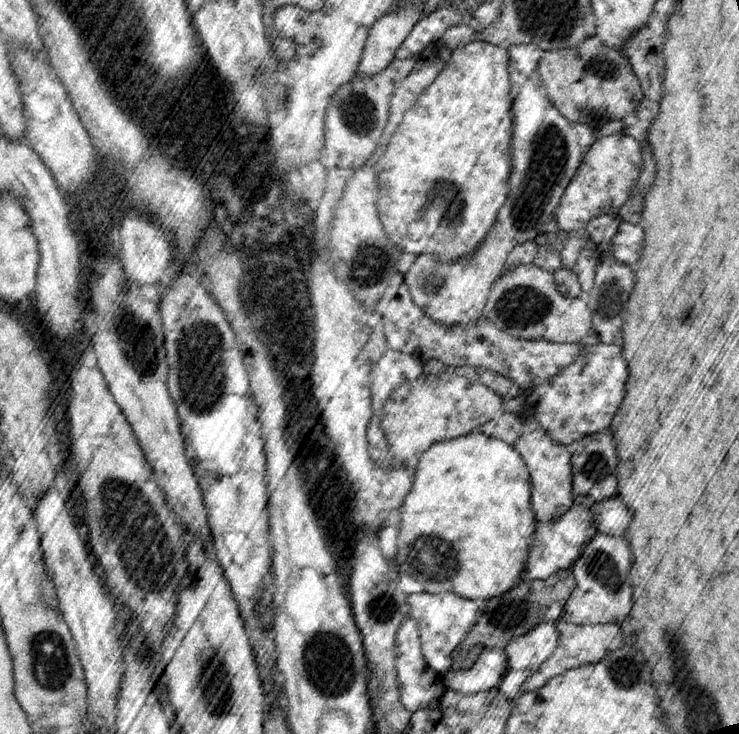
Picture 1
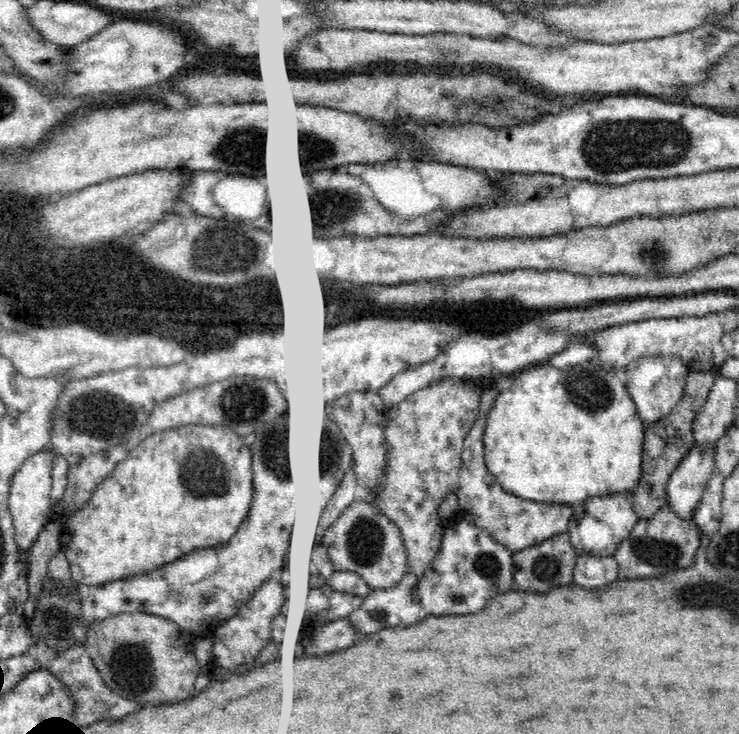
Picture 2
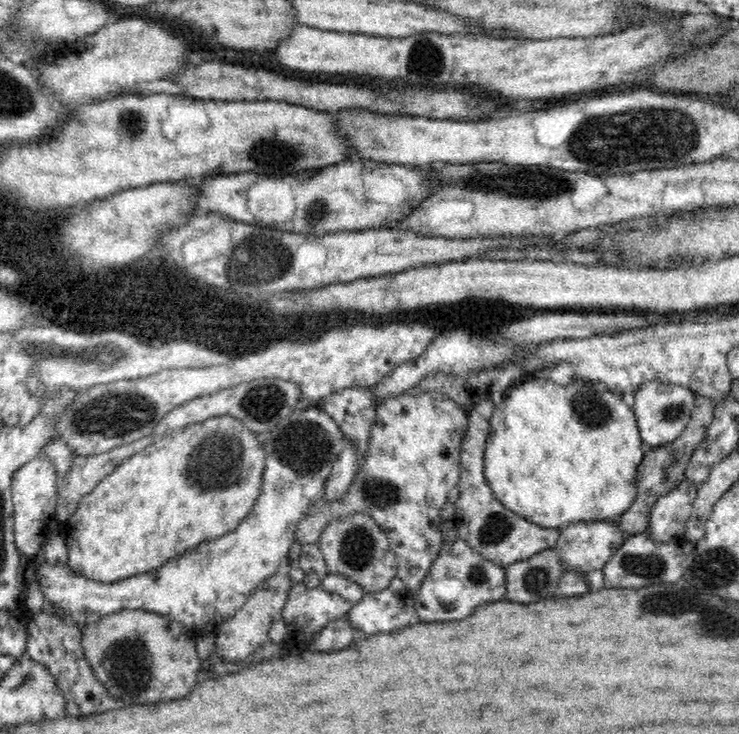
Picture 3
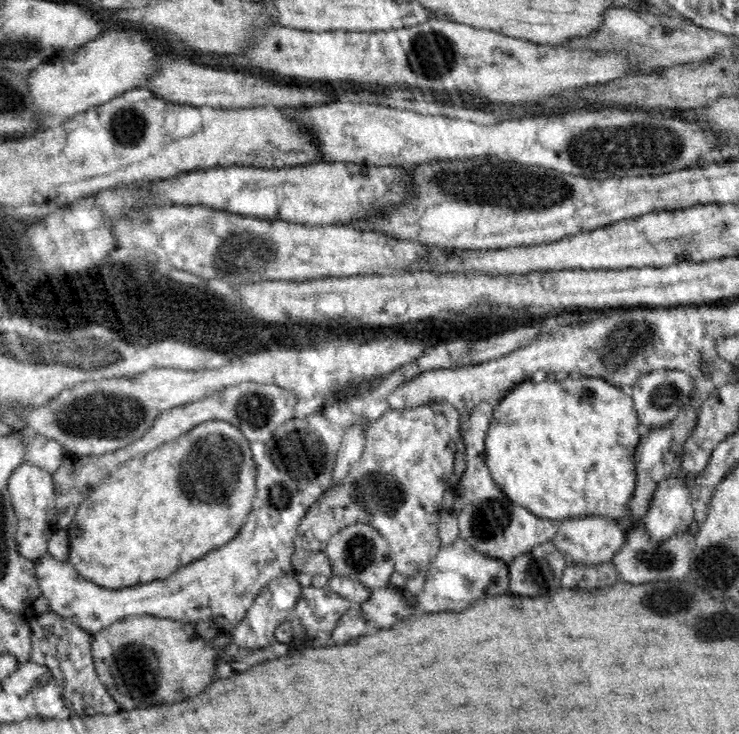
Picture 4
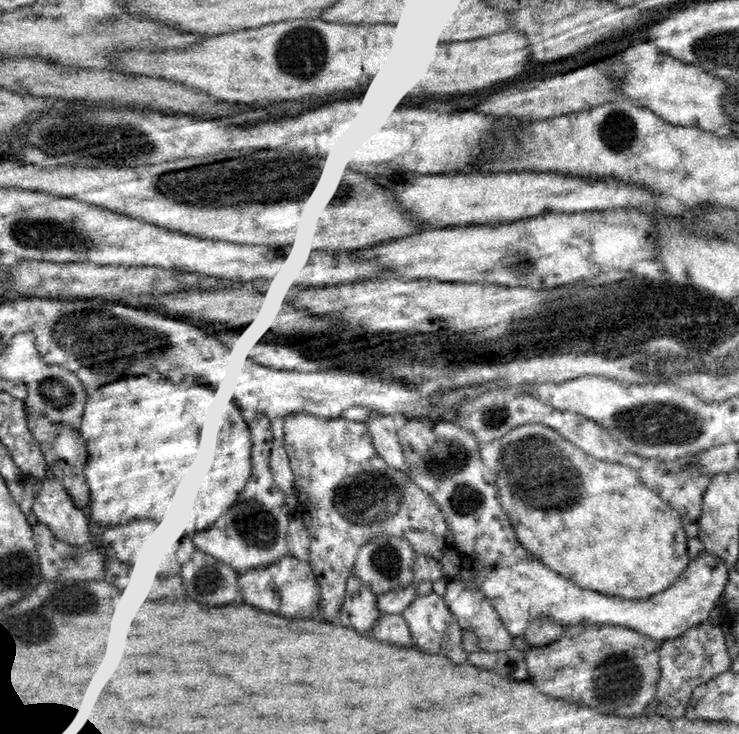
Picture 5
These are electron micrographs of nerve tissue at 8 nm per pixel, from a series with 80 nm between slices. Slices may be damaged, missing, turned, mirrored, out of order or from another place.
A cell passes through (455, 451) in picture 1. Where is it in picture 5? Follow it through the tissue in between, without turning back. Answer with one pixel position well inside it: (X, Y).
(161, 451)

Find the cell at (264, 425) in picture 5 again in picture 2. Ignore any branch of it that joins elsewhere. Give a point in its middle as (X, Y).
(512, 523)

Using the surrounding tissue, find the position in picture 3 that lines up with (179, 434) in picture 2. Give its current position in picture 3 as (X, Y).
(199, 427)

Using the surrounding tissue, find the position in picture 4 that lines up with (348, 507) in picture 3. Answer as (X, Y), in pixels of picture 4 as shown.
(346, 510)

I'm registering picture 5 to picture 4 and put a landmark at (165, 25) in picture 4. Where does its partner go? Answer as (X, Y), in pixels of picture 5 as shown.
(583, 30)

